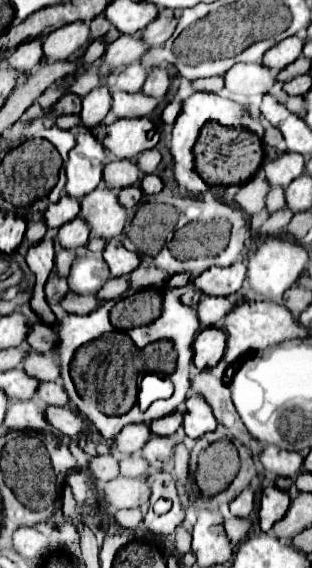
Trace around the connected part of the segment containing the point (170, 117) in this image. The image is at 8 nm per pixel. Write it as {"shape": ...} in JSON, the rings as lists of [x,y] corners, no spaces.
{"shape":[[[171,101],[165,109],[163,109],[163,113],[161,113],[161,119],[163,119],[163,123],[173,123],[175,121],[175,117],[179,115],[179,111],[181,111],[181,105],[179,103],[175,103],[175,101]]]}

